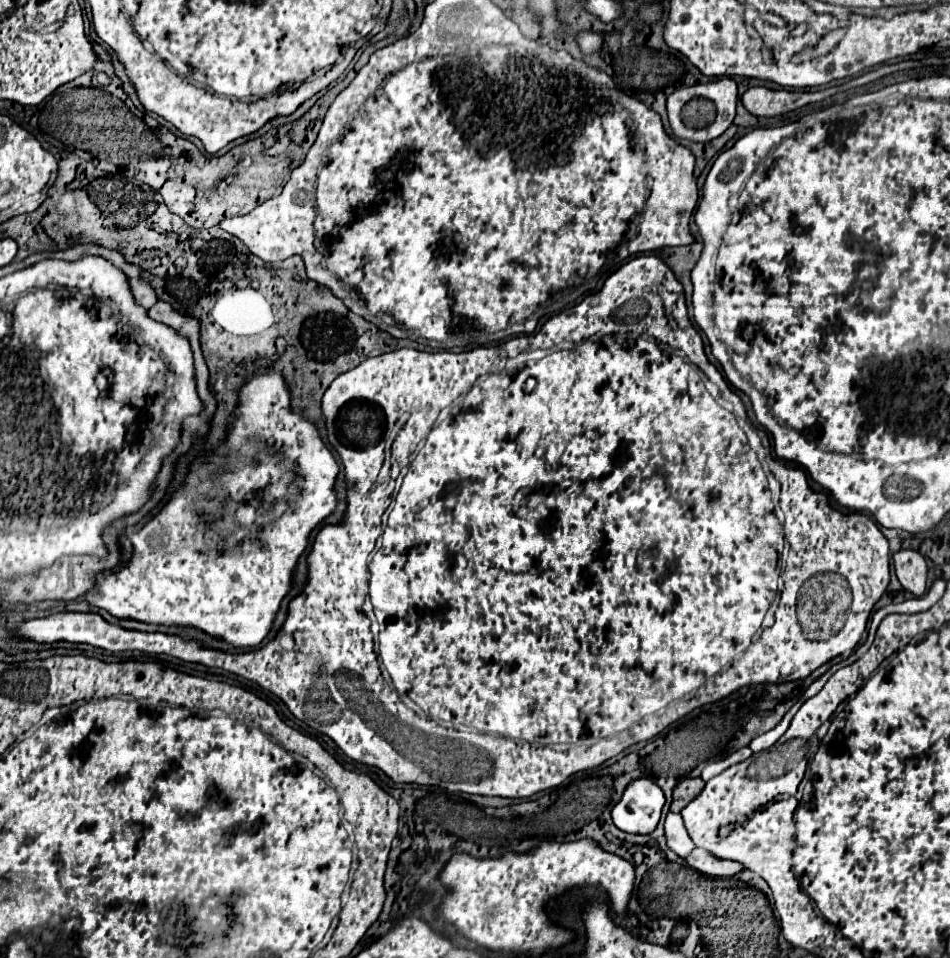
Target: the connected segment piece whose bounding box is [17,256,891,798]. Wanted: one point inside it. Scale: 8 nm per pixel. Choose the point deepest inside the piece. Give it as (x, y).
(617, 447)

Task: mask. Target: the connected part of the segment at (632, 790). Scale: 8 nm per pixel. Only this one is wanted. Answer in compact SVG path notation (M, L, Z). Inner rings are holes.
M635 780L627 786L623 798L611 816L619 830L629 834L651 834L661 818L665 796L651 780Z

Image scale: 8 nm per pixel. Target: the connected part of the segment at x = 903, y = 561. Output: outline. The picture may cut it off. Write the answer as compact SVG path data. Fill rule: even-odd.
M899 550L893 554L893 564L901 586L913 596L923 596L927 590L927 563L915 550Z

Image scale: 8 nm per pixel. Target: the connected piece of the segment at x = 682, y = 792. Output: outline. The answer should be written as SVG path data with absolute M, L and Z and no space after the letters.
M687 778L683 782L679 782L673 790L673 804L671 804L671 812L681 812L693 798L697 798L703 790L705 782L701 778Z

